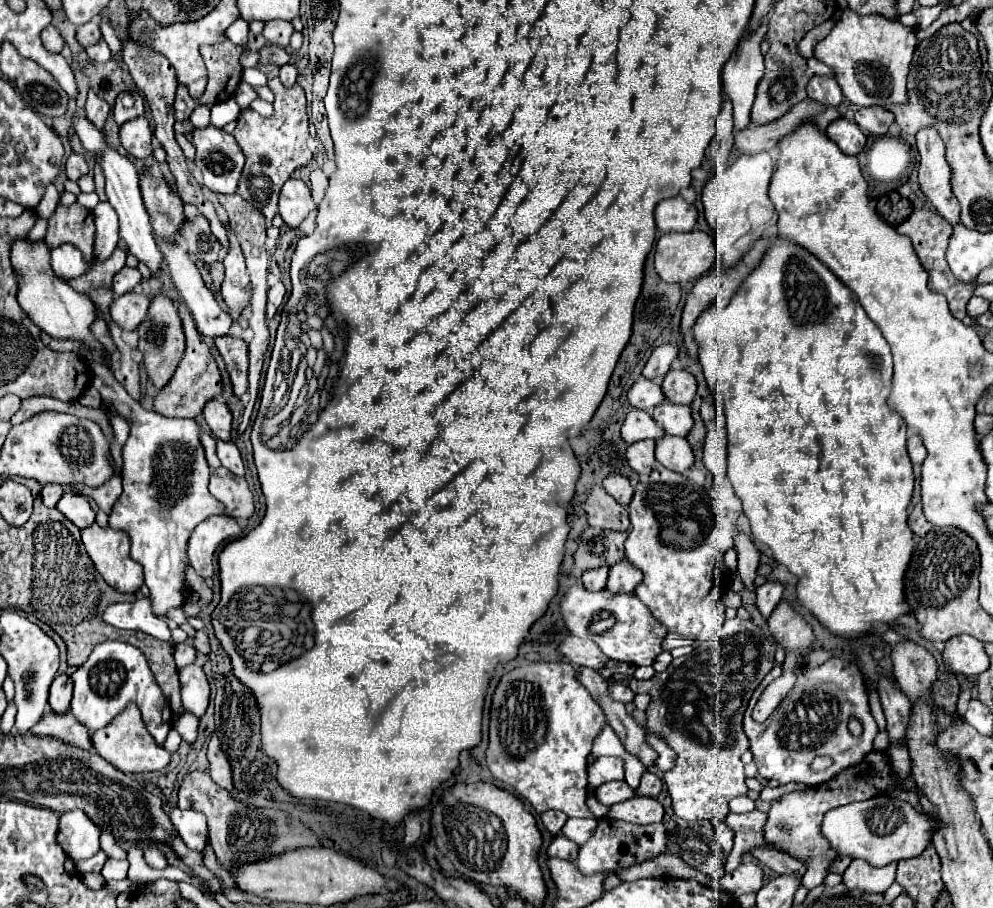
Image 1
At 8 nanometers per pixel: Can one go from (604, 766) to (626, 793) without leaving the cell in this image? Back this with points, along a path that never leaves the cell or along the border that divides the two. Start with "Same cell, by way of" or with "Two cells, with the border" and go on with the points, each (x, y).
Two cells, with the border (593, 791), (595, 789), (598, 789), (601, 785), (603, 785), (603, 783), (608, 783), (609, 781), (624, 780)

